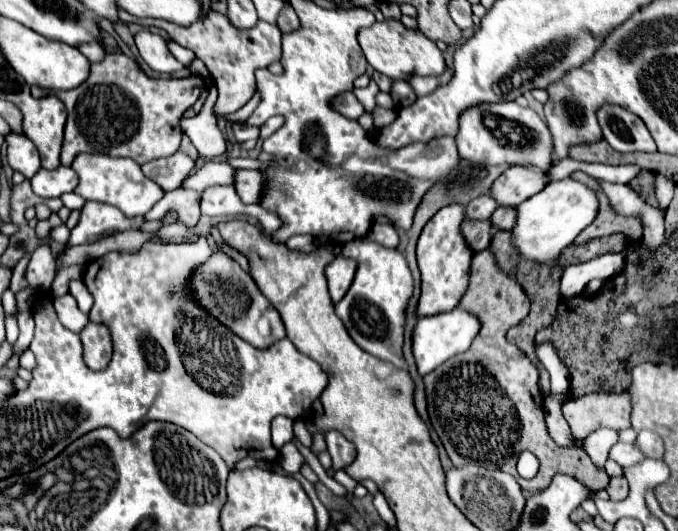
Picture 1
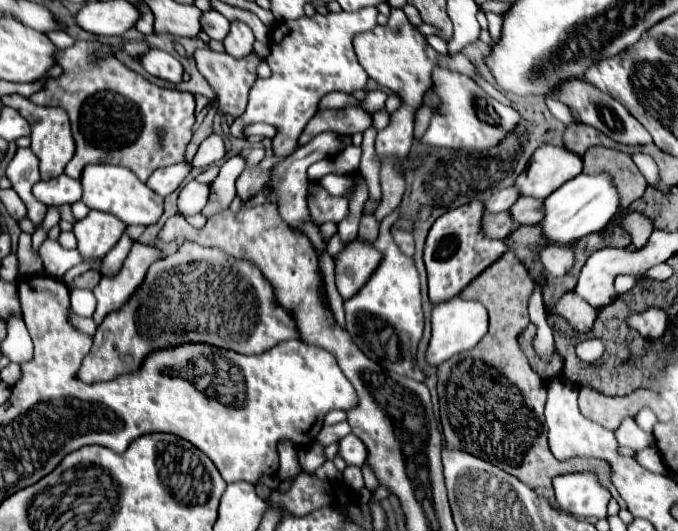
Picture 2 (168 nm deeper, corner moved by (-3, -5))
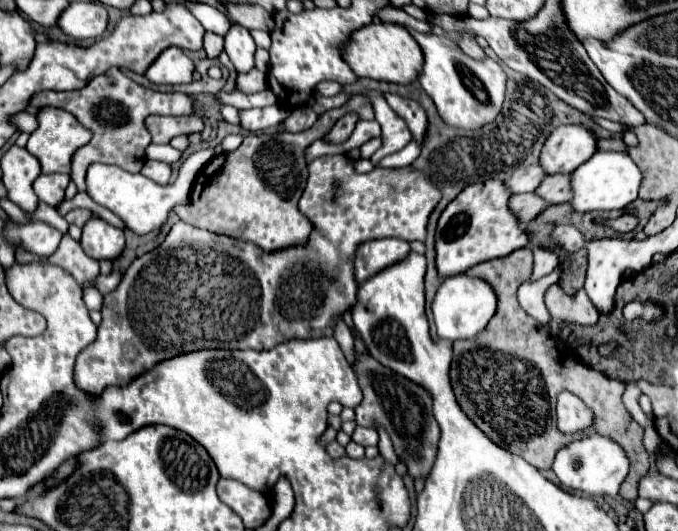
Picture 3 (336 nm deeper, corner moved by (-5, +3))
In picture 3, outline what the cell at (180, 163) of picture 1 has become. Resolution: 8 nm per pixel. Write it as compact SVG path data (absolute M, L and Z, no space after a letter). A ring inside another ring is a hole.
M147 160L141 168L141 174L157 184L167 184L171 178L171 168L165 162L157 162L157 160Z

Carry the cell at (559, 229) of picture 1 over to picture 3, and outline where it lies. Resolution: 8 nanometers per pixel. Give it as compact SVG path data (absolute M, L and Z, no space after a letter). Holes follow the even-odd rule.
M599 150L573 172L573 208L577 212L621 210L637 198L643 174L627 152Z

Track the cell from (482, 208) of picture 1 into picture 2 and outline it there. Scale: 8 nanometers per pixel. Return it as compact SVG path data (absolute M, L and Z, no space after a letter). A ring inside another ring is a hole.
M509 186L507 190L499 190L497 194L493 194L487 202L485 202L485 212L487 214L497 214L497 212L505 212L509 210L515 200L519 198L519 190L515 190L515 186Z

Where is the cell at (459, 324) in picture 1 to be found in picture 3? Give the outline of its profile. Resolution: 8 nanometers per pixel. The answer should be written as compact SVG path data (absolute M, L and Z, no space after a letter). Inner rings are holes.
M467 274L449 276L439 286L435 300L433 300L433 320L437 326L437 336L445 340L463 340L463 338L475 338L487 322L493 318L497 310L497 294L491 288L489 282L481 278L471 278Z

